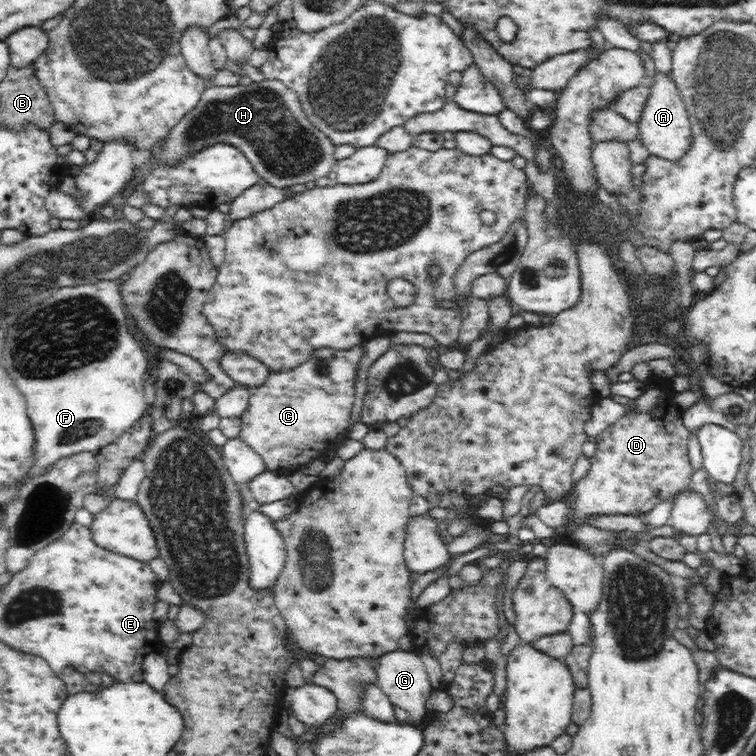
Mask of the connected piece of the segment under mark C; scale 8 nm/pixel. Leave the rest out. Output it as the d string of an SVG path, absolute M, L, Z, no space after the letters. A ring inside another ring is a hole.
M356 345L348 350L334 350L321 348L314 350L306 362L291 367L290 370L275 371L268 375L262 386L254 389L249 398L248 406L241 414L241 431L239 438L247 442L263 459L268 471L280 471L280 468L298 466L303 468L308 460L296 460L298 452L294 450L324 450L328 448L338 436L347 432L350 424L350 414L354 406L354 376L359 368L361 358L365 356L362 345Z

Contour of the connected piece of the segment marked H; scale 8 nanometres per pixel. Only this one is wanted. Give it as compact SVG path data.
M264 79L256 84L219 86L209 84L202 93L201 100L194 106L182 120L174 125L161 143L154 146L154 150L147 153L152 165L150 169L158 166L166 167L167 164L182 163L190 155L201 151L203 147L214 146L214 143L226 143L239 148L250 161L256 174L268 186L278 189L286 189L297 184L306 186L315 185L317 180L327 177L330 171L334 170L338 160L334 157L335 144L330 142L324 132L320 132L310 122L298 95L283 84L282 81L268 81Z

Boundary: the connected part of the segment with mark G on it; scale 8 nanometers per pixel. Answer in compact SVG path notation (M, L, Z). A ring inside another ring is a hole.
M395 650L383 654L379 658L378 670L375 670L375 673L378 674L377 686L386 694L391 704L394 707L406 710L410 714L409 723L414 723L415 725L416 721L421 721L422 716L428 710L426 702L433 694L433 687L420 654L415 650Z

